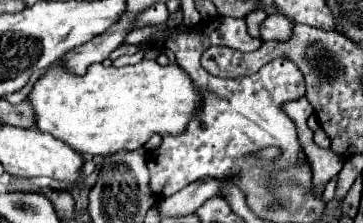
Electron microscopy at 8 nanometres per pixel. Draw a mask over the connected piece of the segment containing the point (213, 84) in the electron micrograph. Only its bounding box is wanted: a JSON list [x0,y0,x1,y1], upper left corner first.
[151,17,307,199]

